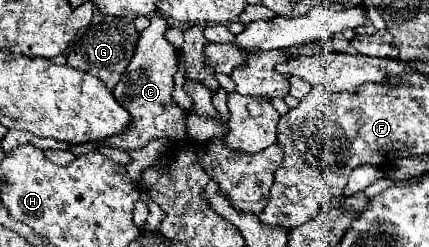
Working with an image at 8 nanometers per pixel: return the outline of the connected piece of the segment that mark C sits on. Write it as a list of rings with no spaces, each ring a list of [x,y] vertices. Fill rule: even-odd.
[[[162,16],[150,18],[150,26],[140,32],[136,52],[120,76],[120,82],[116,84],[114,98],[130,112],[132,124],[130,128],[120,134],[112,136],[102,141],[89,142],[85,144],[72,145],[70,151],[76,156],[100,149],[110,145],[124,152],[132,152],[138,148],[144,148],[152,140],[158,138],[168,138],[168,140],[182,140],[186,136],[186,112],[174,102],[172,92],[174,92],[174,74],[178,72],[178,50],[166,40],[164,32],[170,28],[168,20]]]

